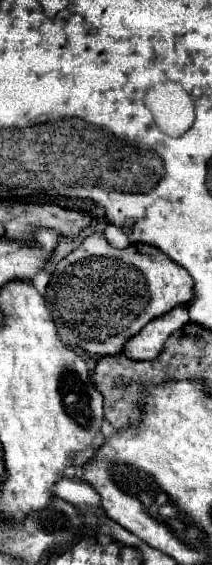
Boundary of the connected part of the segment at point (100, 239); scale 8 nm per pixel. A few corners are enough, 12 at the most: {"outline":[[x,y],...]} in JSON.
{"outline":[[94,232],[46,302],[60,340],[120,354],[192,298],[162,250]]}

